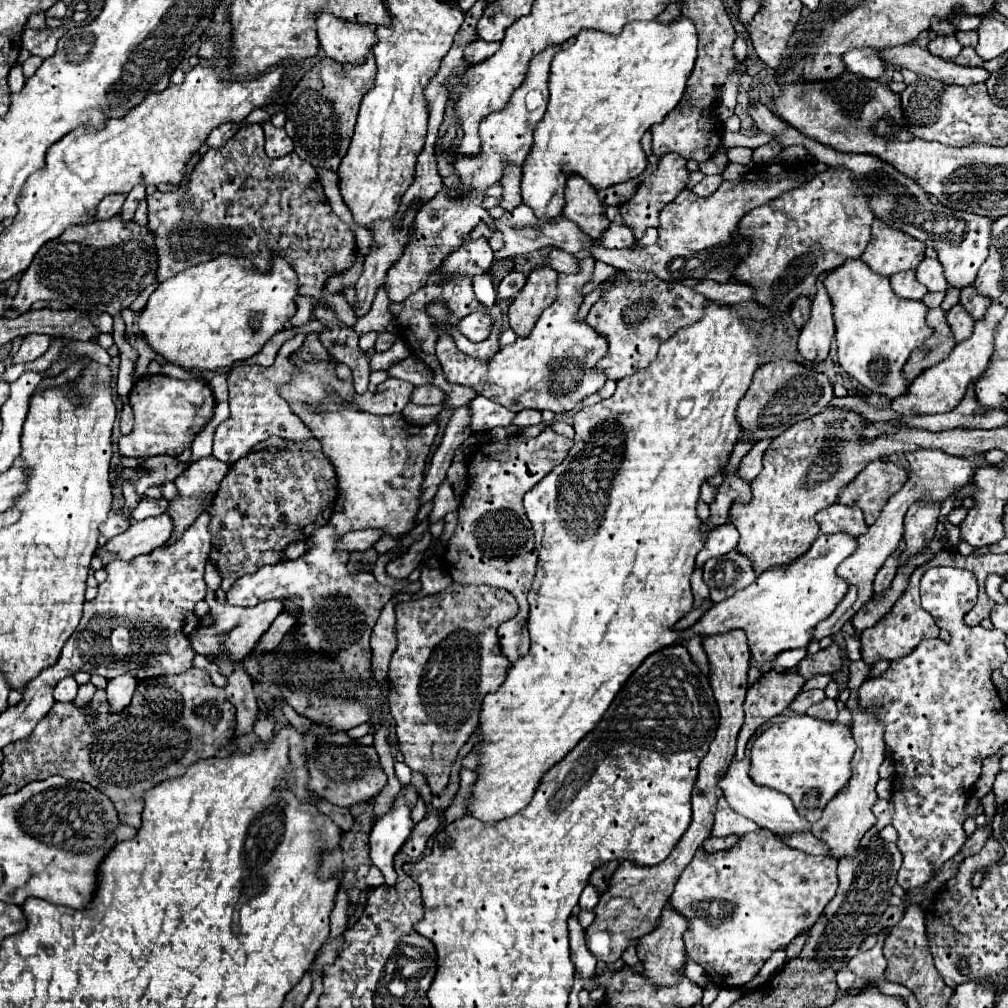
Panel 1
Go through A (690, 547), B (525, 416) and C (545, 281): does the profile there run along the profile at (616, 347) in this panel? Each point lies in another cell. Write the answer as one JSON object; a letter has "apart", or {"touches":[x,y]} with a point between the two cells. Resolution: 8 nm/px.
{"A":{"touches":[661,344]},"B":"apart","C":"apart"}

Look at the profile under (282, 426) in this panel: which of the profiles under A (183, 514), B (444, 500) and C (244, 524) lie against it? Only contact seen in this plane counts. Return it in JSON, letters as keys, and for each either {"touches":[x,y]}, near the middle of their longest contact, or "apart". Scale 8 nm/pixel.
{"A":{"touches":[220,460]},"B":"apart","C":{"touches":[301,441]}}

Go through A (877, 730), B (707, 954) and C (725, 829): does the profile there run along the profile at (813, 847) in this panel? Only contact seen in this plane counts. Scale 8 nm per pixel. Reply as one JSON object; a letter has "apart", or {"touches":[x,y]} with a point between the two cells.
{"A":{"touches":[823,842]},"B":{"touches":[802,851]},"C":"apart"}

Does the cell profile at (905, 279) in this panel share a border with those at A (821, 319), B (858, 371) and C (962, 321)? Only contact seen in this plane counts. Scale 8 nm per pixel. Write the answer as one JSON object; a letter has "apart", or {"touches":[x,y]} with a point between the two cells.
{"A":"apart","B":{"touches":[899,295]},"C":"apart"}

